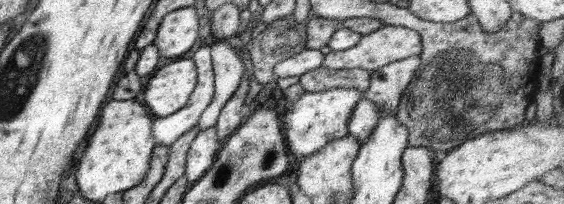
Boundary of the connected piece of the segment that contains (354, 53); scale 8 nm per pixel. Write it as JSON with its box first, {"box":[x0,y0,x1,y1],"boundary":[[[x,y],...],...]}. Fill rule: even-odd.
{"box":[322,26,422,72],"boundary":[[[382,26],[376,31],[363,35],[360,41],[346,51],[331,51],[324,56],[322,67],[331,70],[366,70],[375,72],[377,69],[394,61],[420,55],[422,51],[419,33],[406,27]]]}

